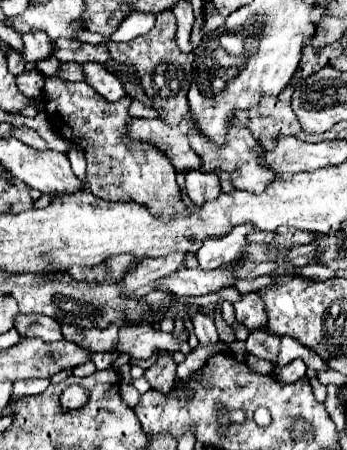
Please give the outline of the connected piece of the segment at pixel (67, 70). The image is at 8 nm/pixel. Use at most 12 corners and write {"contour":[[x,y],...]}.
{"contour":[[62,64],[56,74],[46,78],[82,80],[78,64]]}

